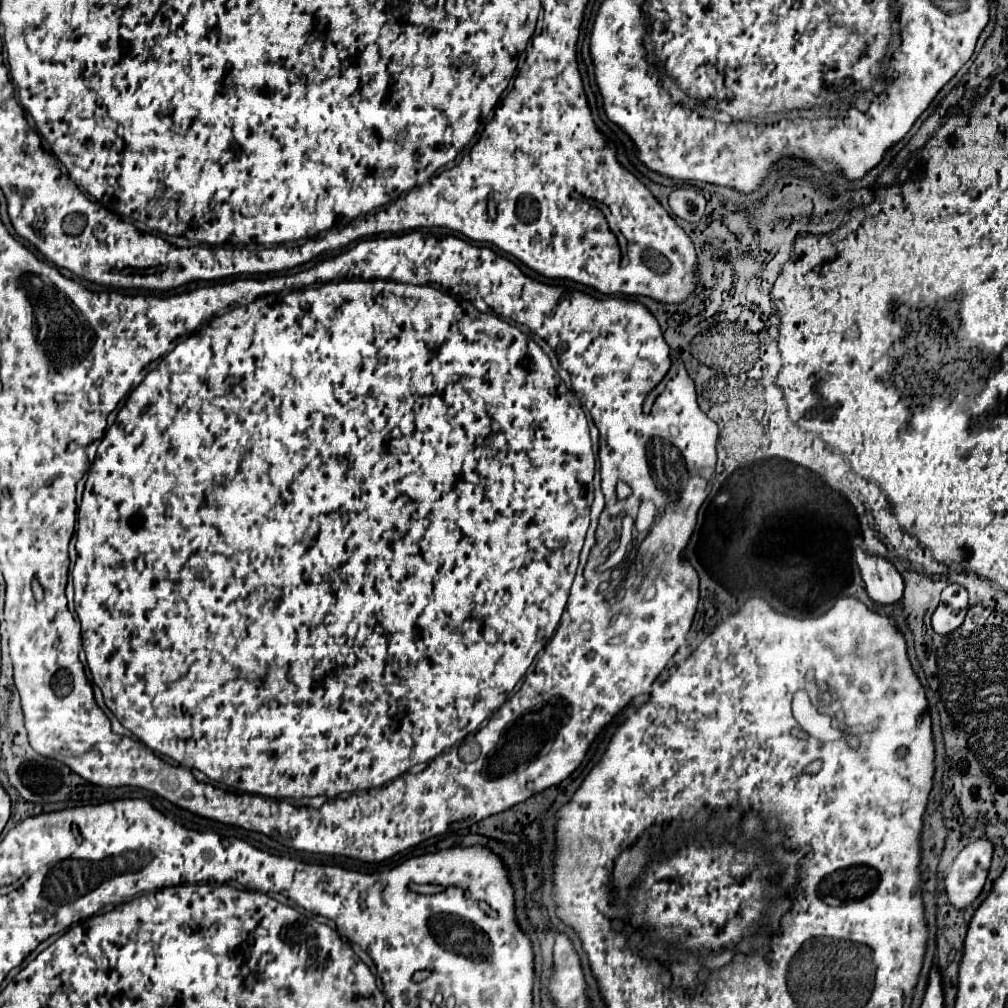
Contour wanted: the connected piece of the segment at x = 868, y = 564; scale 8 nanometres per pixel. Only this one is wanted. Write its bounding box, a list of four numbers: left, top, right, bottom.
[855,549,903,605]

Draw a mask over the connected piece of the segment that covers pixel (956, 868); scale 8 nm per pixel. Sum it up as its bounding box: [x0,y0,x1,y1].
[945,837,993,909]

